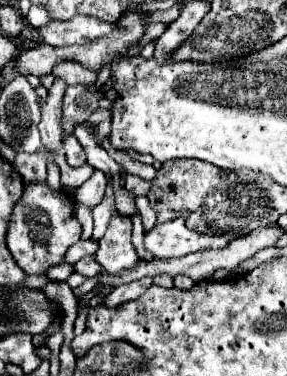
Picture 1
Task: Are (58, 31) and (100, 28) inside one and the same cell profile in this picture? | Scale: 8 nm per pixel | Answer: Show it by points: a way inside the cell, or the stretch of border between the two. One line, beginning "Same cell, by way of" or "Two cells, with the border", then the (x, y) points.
Same cell, by way of (79, 26)

